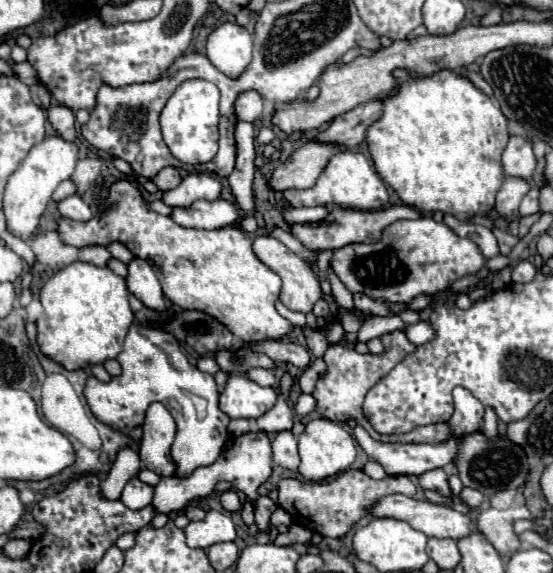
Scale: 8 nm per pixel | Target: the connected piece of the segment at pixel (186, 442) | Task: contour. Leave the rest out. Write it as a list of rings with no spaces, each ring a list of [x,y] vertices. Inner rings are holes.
[[[134,323],[134,325],[130,327],[130,331],[128,331],[128,335],[126,335],[126,341],[124,341],[124,351],[122,351],[122,353],[120,353],[120,355],[118,355],[116,359],[118,359],[118,361],[120,361],[120,365],[122,365],[122,375],[120,375],[120,377],[114,377],[114,379],[110,381],[110,383],[102,383],[102,381],[98,381],[96,377],[90,377],[90,379],[88,379],[88,383],[86,383],[86,389],[84,389],[84,395],[86,395],[86,399],[88,399],[88,405],[90,405],[90,409],[92,409],[92,413],[94,413],[94,417],[96,417],[96,419],[100,419],[100,421],[104,421],[104,423],[110,423],[112,427],[116,427],[116,429],[120,429],[120,431],[124,431],[124,433],[126,433],[126,435],[130,435],[130,437],[132,437],[134,441],[138,441],[138,439],[140,439],[140,425],[142,425],[142,419],[144,419],[144,411],[148,409],[148,405],[150,405],[150,403],[154,403],[154,401],[160,401],[160,403],[164,403],[164,405],[166,405],[166,409],[168,409],[168,411],[172,413],[172,417],[176,419],[176,425],[178,425],[178,431],[176,431],[176,439],[174,439],[174,447],[172,447],[172,459],[174,459],[174,463],[176,463],[176,467],[178,467],[178,471],[176,471],[176,473],[178,473],[178,477],[188,477],[188,475],[192,475],[192,471],[194,471],[194,469],[198,469],[198,467],[208,467],[208,465],[212,465],[212,463],[214,463],[214,461],[216,461],[216,459],[220,457],[220,453],[222,453],[222,449],[224,449],[224,445],[226,445],[226,441],[228,441],[228,437],[230,437],[230,433],[228,433],[228,423],[230,423],[230,417],[228,417],[226,413],[222,413],[222,411],[220,411],[220,407],[218,407],[218,389],[216,389],[216,383],[214,383],[214,377],[212,377],[212,375],[208,375],[208,373],[202,373],[202,371],[200,371],[200,373],[192,373],[192,371],[188,373],[188,369],[192,369],[192,367],[188,367],[188,365],[184,365],[184,363],[188,363],[188,361],[186,361],[186,357],[184,357],[184,355],[180,353],[180,349],[178,349],[178,343],[176,343],[176,339],[172,339],[172,335],[168,335],[166,331],[158,331],[158,329],[150,329],[150,327],[144,327],[144,325],[136,325],[136,323]],[[184,379],[186,379],[186,385],[190,385],[190,389],[192,389],[190,393],[192,393],[192,395],[200,395],[200,397],[204,397],[204,395],[206,395],[204,399],[208,401],[208,413],[206,413],[206,417],[204,417],[204,419],[198,419],[198,415],[196,415],[196,407],[194,407],[194,403],[192,403],[192,399],[190,399],[190,393],[188,393],[188,391],[184,389],[184,385],[182,385],[182,381],[184,381]]]

